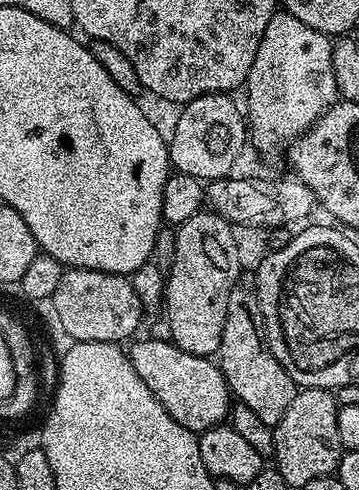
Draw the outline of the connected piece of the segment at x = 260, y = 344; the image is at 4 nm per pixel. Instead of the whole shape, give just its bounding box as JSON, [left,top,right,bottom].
[218,272,298,427]

